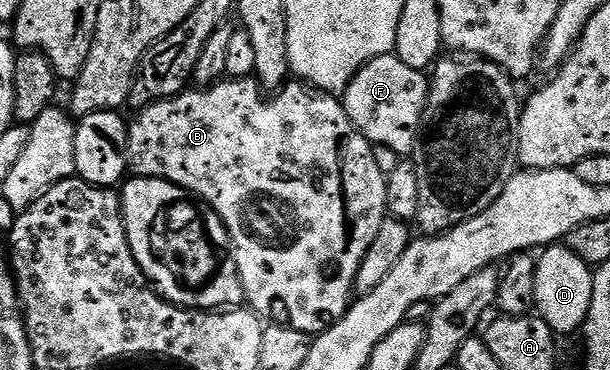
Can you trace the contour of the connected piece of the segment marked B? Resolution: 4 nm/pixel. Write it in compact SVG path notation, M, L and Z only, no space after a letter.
M252 77L225 78L203 89L196 89L200 91L192 90L185 89L173 99L163 99L150 104L137 114L140 116L136 120L128 123L128 165L131 174L141 179L164 179L167 183L178 185L185 193L192 194L193 191L197 200L204 199L200 201L218 213L232 239L232 256L238 265L238 277L242 281L247 306L261 317L268 317L272 311L271 318L277 323L313 337L321 335L322 332L330 330L339 319L344 318L353 302L356 274L374 237L378 237L378 229L386 217L388 181L385 173L378 169L373 144L348 120L343 102L337 96L330 95L327 91L317 91L310 83L289 81L268 97L265 103L263 97L265 98L266 92Z

